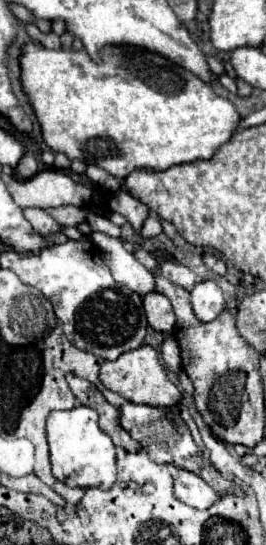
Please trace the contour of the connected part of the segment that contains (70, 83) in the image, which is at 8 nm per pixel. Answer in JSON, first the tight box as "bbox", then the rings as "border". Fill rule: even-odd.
{"bbox":[21,44,241,178],"border":[[[27,44],[25,52],[21,56],[21,84],[25,94],[29,96],[29,102],[35,110],[35,116],[41,124],[41,132],[43,132],[43,140],[45,144],[53,150],[53,152],[63,152],[67,154],[71,160],[81,160],[85,164],[97,164],[103,170],[107,170],[109,174],[113,174],[115,178],[125,178],[129,172],[137,170],[137,168],[149,168],[149,170],[167,170],[169,166],[177,166],[177,164],[185,164],[185,162],[195,162],[195,160],[209,160],[233,134],[233,130],[239,126],[241,122],[241,114],[237,112],[237,108],[233,106],[233,102],[229,98],[219,96],[209,84],[205,84],[201,78],[197,78],[195,74],[191,74],[189,70],[169,62],[167,58],[143,50],[143,48],[133,48],[133,46],[105,46],[105,50],[101,50],[101,58],[103,64],[95,64],[89,54],[85,54],[85,50],[47,50],[41,44]]]}

